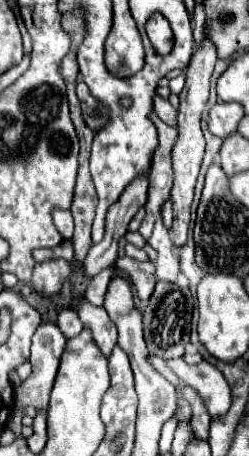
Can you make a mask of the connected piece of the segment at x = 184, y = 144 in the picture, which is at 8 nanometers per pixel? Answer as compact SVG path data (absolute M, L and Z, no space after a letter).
M205 35L203 41L197 45L189 67L187 67L187 77L185 77L185 87L179 95L181 105L179 105L179 117L177 117L177 129L179 129L179 137L177 143L173 147L173 171L175 171L175 183L173 183L173 191L171 191L171 199L173 199L173 211L175 211L175 221L171 227L171 237L173 243L177 247L187 243L187 231L189 231L189 221L191 221L191 203L193 203L193 189L195 189L195 181L199 175L199 167L203 161L203 153L205 153L205 137L201 133L201 113L205 109L207 97L209 97L209 79L213 73L217 61L217 53L215 53L215 45L211 45L211 39Z

